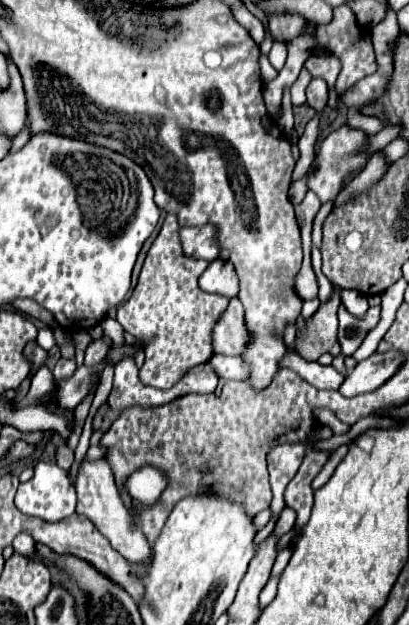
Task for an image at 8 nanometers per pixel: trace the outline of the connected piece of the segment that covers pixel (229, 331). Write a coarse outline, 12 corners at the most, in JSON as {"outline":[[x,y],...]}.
{"outline":[[229,299],[215,323],[213,351],[239,355],[249,339],[243,305]]}

